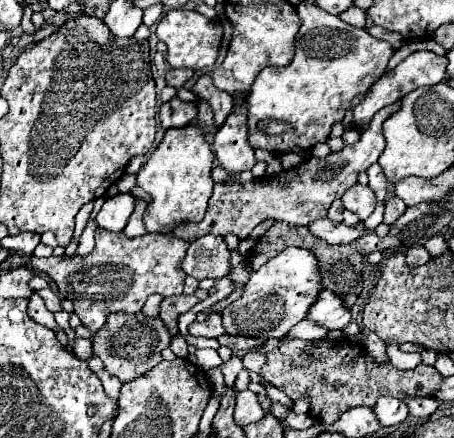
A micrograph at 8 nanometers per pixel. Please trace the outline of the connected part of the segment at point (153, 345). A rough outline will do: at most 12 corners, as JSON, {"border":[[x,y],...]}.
{"border":[[113,317],[93,337],[105,369],[125,383],[163,361],[159,317]]}

